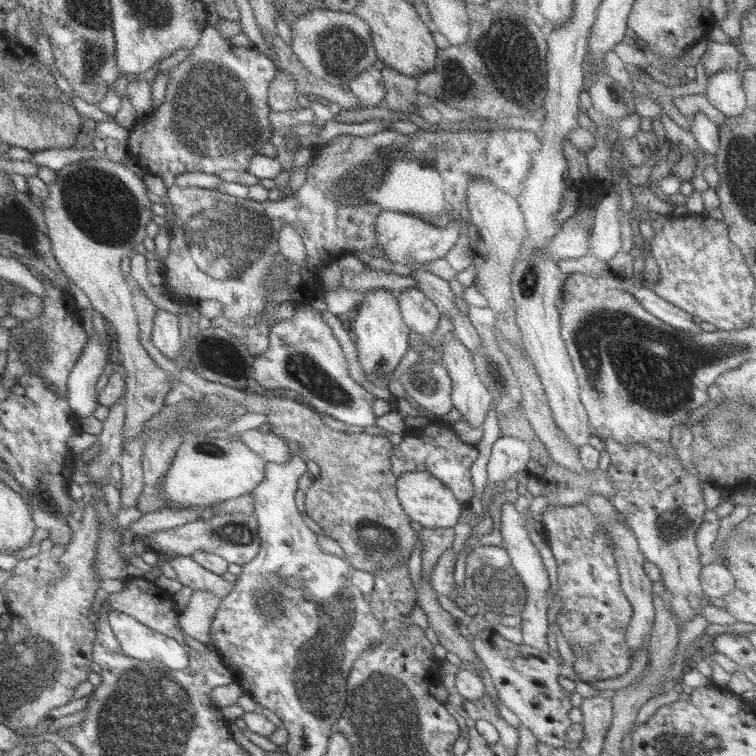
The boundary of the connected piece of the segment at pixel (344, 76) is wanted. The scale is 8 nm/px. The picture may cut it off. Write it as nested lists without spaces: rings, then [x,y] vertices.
[[[322,9],[302,12],[294,24],[290,25],[290,29],[291,53],[297,56],[299,64],[309,74],[329,84],[347,83],[362,70],[373,66],[377,59],[369,37],[369,28],[351,12],[335,13]]]

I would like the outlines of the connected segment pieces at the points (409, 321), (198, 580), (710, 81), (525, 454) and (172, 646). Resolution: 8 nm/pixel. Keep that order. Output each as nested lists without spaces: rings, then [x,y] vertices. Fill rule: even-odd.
[[[403,289],[395,297],[401,320],[409,332],[427,335],[435,330],[441,316],[433,306],[433,301],[429,301],[419,289]]]
[[[176,556],[168,562],[175,572],[175,580],[192,591],[211,592],[220,600],[231,591],[231,582],[226,582],[217,574],[204,570],[190,557]]]
[[[736,70],[717,71],[707,77],[704,95],[726,118],[738,116],[746,108],[741,80]]]
[[[499,436],[491,446],[489,462],[485,466],[487,474],[484,488],[492,489],[499,482],[505,482],[517,473],[526,471],[529,460],[529,450],[523,442]]]
[[[109,609],[107,611],[107,622],[113,637],[117,639],[117,644],[121,652],[129,658],[138,660],[143,666],[160,665],[167,670],[179,671],[187,666],[187,654],[185,646],[179,644],[176,640],[163,636],[143,624],[137,622],[134,618],[121,612]]]

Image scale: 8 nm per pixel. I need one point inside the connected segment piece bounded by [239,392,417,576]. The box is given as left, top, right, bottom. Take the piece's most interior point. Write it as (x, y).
(352, 499)

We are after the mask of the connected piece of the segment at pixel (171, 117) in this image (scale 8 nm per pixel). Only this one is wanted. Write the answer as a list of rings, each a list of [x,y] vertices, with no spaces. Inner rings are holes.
[[[212,22],[200,31],[197,45],[188,52],[177,66],[168,70],[165,95],[159,107],[151,110],[145,124],[128,129],[125,144],[127,154],[137,161],[137,166],[160,178],[166,187],[175,184],[181,171],[214,175],[222,170],[245,171],[249,160],[268,142],[271,132],[266,102],[267,87],[276,71],[271,59],[253,47],[232,47],[217,33]]]

